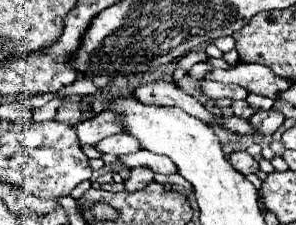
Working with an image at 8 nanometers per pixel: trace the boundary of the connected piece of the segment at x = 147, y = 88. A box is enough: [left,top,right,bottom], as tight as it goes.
[134,80,214,124]

